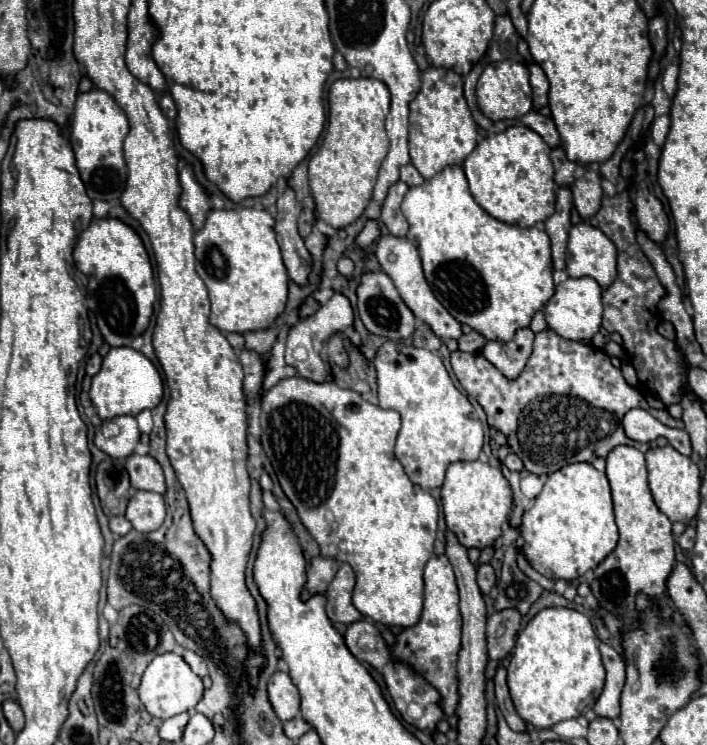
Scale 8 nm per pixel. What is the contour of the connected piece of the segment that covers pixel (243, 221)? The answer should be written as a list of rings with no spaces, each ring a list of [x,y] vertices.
[[[212,210],[204,228],[194,234],[196,272],[210,294],[210,324],[222,332],[250,332],[268,328],[284,310],[288,272],[276,242],[274,218],[268,210]]]

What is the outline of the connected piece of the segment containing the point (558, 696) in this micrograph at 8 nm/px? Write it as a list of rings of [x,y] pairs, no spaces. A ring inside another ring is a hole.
[[[544,608],[526,624],[524,630],[518,632],[512,660],[508,666],[508,688],[516,712],[524,722],[536,728],[550,728],[556,722],[584,716],[598,700],[604,688],[604,678],[606,670],[600,660],[598,638],[592,630],[590,620],[582,612],[570,608]]]

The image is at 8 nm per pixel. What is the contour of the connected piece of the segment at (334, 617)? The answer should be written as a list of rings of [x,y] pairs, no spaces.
[[[342,564],[332,584],[326,590],[326,598],[328,598],[326,614],[332,622],[352,624],[362,618],[362,614],[352,604],[352,590],[354,590],[354,572],[350,564]]]

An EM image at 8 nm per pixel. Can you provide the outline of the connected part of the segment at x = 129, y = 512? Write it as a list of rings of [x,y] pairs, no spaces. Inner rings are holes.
[[[138,490],[136,496],[130,498],[126,508],[126,518],[134,526],[134,530],[148,534],[162,526],[166,516],[164,498],[156,492],[142,492]]]

